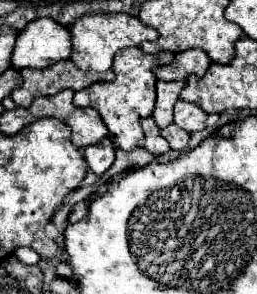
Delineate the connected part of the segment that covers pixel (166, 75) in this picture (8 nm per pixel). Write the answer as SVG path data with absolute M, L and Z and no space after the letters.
M192 49L192 51L180 51L176 53L176 59L166 65L166 67L156 67L154 75L162 81L176 81L176 79L186 79L188 75L196 73L202 77L206 69L210 67L210 57L202 49Z

